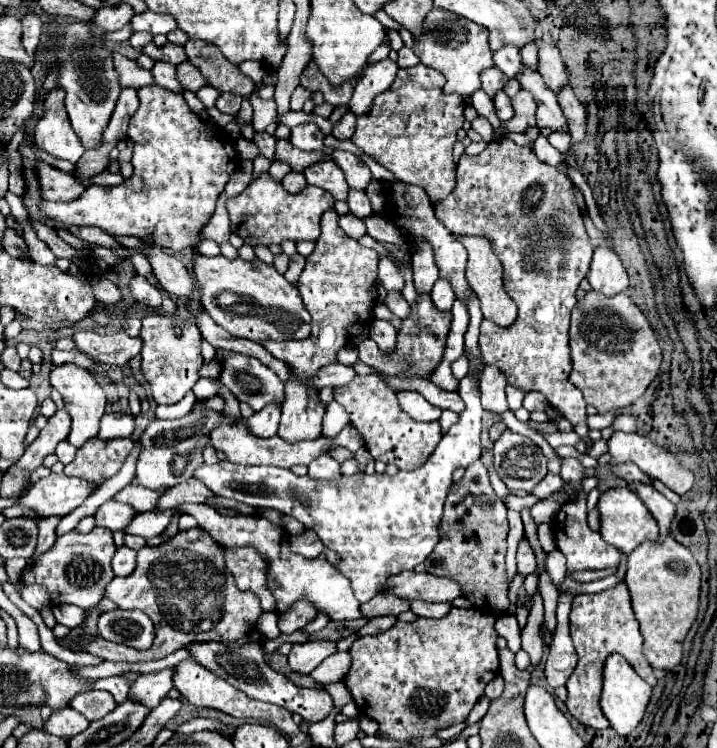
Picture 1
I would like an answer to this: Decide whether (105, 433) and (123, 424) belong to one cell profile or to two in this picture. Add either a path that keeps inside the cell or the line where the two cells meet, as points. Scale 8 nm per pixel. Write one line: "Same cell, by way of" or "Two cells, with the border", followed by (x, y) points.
Same cell, by way of (114, 426)

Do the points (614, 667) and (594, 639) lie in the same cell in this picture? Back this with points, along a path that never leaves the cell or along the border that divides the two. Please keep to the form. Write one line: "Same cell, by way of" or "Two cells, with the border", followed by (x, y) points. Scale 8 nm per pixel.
Two cells, with the border (600, 704), (604, 663), (608, 655), (612, 653), (619, 653), (622, 657), (625, 657), (626, 661), (637, 671), (637, 674), (650, 685)

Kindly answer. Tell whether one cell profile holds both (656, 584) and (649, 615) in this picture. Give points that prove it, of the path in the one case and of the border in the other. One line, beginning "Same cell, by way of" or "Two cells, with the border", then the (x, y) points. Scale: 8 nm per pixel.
Same cell, by way of (653, 600)

